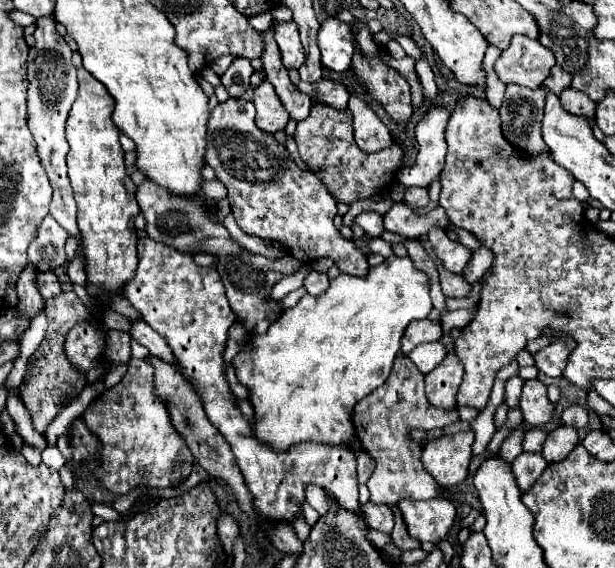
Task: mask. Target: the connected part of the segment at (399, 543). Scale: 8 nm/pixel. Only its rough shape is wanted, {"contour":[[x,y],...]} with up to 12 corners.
{"contour":[[397,505],[393,507],[395,529],[391,533],[401,551],[417,549],[421,543],[409,537]]}

